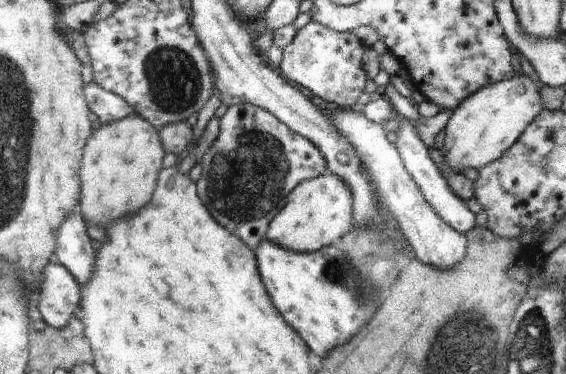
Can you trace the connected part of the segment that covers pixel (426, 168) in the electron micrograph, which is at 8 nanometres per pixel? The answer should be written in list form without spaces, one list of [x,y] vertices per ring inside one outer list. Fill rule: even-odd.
[[[403,119],[400,122],[400,128],[396,133],[396,148],[399,149],[399,154],[403,159],[403,164],[407,167],[407,171],[415,179],[416,184],[423,191],[423,195],[427,197],[428,204],[432,205],[438,216],[443,217],[446,224],[451,225],[456,229],[456,232],[466,234],[476,226],[476,215],[470,210],[466,202],[458,198],[452,188],[448,186],[448,182],[440,172],[437,164],[428,155],[427,146],[420,140],[420,136],[416,134],[414,126]]]

